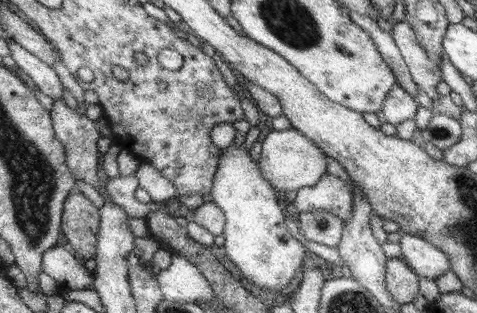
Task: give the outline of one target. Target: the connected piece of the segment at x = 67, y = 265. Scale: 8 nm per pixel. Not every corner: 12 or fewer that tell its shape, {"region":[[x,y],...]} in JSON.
{"region":[[68,246],[49,249],[43,271],[60,290],[94,285]]}

